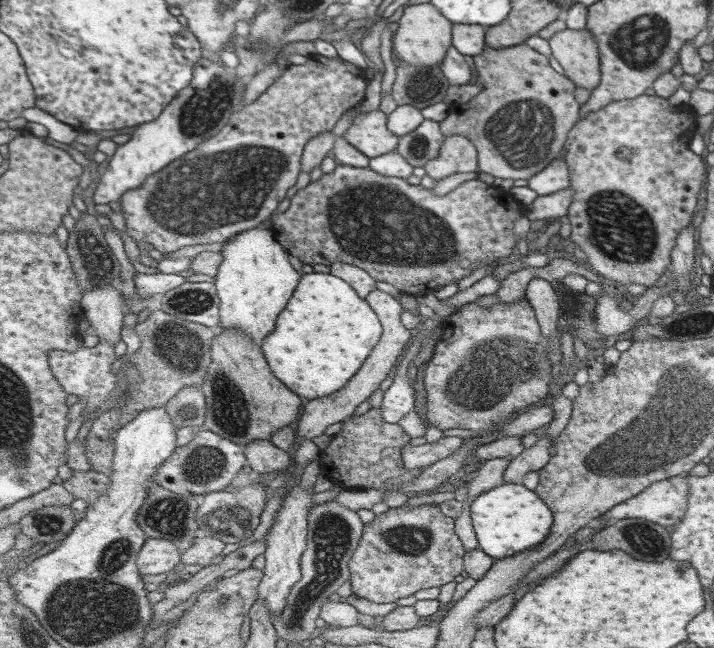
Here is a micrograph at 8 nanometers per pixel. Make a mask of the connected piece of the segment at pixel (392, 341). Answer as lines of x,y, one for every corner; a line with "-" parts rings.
372,290
365,298
369,302
369,306
373,306
373,310
377,310
377,314
381,314
381,326
385,326
385,338
381,338
381,342
377,342
377,350
373,350
373,358
369,358
369,362
365,362
365,366
361,366
361,374
353,376
353,382
349,382
349,386
345,386
345,390
337,390
337,394
329,396
329,398
319,398
319,400
311,400
305,404
300,420
296,421
295,442
291,444
291,448
287,451
293,455
293,452
298,448
303,439
311,440
319,434
323,434
323,430
329,424
342,422
347,417
351,417
353,410
364,400
377,390
377,386
381,380
389,374
391,366
401,357
401,352
405,348
405,344
409,342
409,330
404,328
399,322
399,314
401,314
401,304
391,297
389,294
377,290

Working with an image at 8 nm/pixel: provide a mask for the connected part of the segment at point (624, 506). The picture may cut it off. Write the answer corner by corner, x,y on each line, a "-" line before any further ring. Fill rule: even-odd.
681,475
654,482
647,489
643,489
637,494
636,497
629,498
628,501
623,501
619,505
612,506
611,509
603,513
603,517
600,517
602,526
605,527
607,524
622,518
638,518
669,529
684,517
684,512
688,505
688,490
689,485

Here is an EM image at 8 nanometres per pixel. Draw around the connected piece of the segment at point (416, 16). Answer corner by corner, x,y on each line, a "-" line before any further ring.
431,3
406,6
392,34
392,51
395,61
405,61
413,66
438,65
452,44
452,22

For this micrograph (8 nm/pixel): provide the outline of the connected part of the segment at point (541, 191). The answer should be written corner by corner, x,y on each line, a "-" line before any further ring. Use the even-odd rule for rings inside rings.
556,158
551,165
540,170
540,173
533,174
532,178
527,179
527,188
533,190
538,196
559,192
571,185
569,172
564,158

